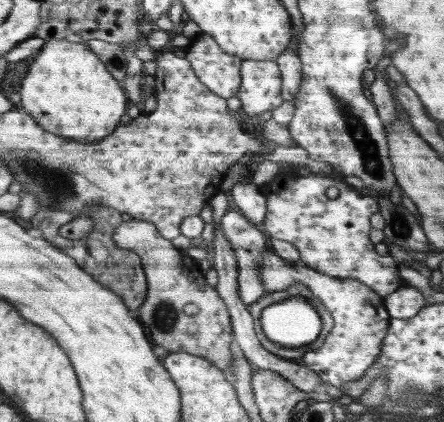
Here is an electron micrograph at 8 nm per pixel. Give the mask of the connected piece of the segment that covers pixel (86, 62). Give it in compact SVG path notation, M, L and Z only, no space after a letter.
M50 39L45 41L44 45L42 45L42 49L40 49L40 54L36 55L32 64L28 67L28 71L26 73L26 77L22 82L22 88L20 88L20 95L22 97L22 101L19 105L27 114L30 114L38 125L42 126L42 129L46 131L50 131L52 134L60 135L62 137L68 137L70 139L76 139L77 142L97 142L104 137L112 134L114 129L118 127L120 124L120 119L124 114L127 114L126 105L128 101L128 97L126 91L122 87L121 82L119 82L116 78L112 77L112 74L106 70L104 63L100 61L98 55L90 50L88 47L88 43L82 42L70 42L66 39Z

